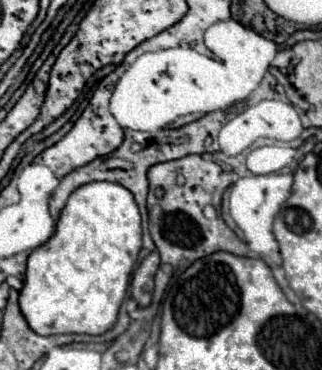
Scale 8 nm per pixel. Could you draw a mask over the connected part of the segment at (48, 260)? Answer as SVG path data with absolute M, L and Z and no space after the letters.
M96 181L72 191L60 211L56 233L28 257L20 307L30 329L38 335L102 335L112 329L140 247L140 213L126 187Z

